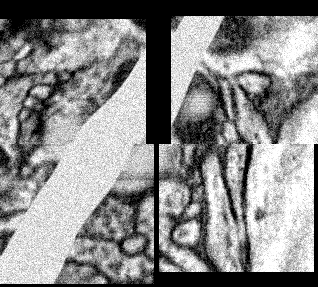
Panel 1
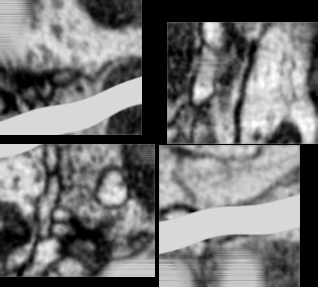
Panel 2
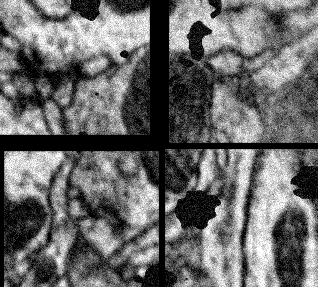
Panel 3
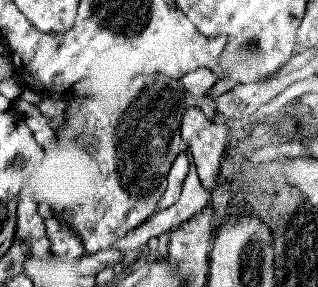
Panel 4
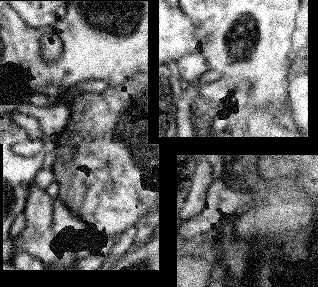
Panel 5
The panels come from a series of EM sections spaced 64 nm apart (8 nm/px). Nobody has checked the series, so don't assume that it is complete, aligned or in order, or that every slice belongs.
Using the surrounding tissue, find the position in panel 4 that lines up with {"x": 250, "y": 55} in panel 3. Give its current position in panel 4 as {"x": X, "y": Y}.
{"x": 225, "y": 76}

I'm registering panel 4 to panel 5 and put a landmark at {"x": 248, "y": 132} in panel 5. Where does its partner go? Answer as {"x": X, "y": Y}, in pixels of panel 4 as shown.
{"x": 251, "y": 146}

